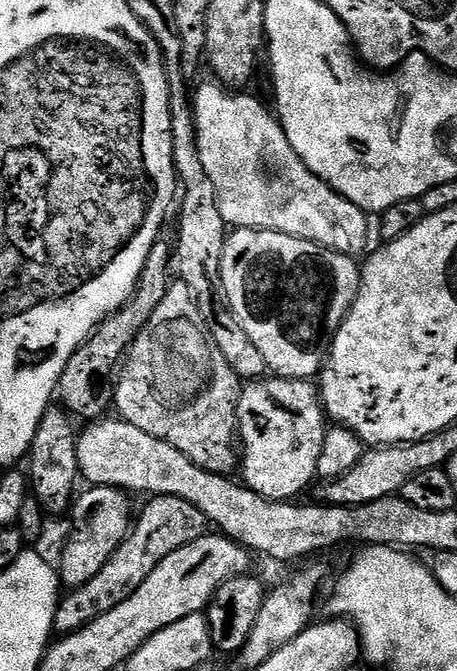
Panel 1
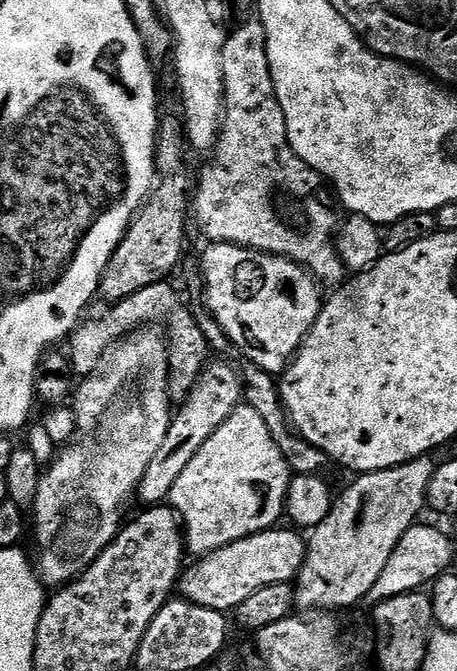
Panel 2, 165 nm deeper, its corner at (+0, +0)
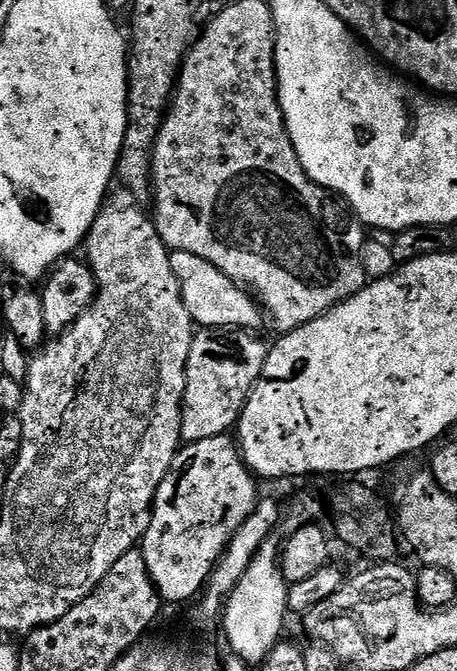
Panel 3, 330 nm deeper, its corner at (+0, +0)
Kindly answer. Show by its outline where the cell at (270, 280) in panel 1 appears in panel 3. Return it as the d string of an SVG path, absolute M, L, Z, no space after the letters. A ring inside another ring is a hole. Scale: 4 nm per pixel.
M172 252L174 278L178 278L178 286L182 290L182 302L186 302L186 310L190 314L193 325L205 328L243 328L256 330L262 320L262 308L247 288L235 284L222 270L218 270L210 262L198 258L194 254Z

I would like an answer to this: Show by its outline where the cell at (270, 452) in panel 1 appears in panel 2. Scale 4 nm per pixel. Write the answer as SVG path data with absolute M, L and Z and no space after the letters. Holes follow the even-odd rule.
M241 403L190 458L168 495L180 518L187 551L196 558L208 556L222 546L277 527L286 512L293 475L258 410Z

